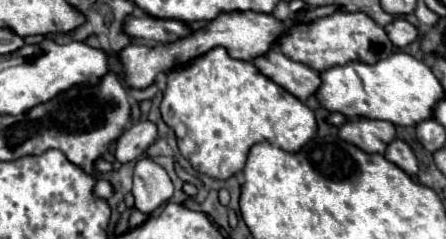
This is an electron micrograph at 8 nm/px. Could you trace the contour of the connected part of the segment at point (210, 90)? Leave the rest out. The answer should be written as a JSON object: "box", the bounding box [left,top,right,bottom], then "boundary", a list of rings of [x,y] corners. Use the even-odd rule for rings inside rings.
{"box":[161,48,317,180],"boundary":[[[225,48],[209,50],[185,70],[167,74],[161,116],[177,136],[179,152],[197,172],[227,180],[241,172],[253,144],[269,142],[299,152],[317,132],[315,114],[285,88],[265,78],[251,62],[229,58]]]}

